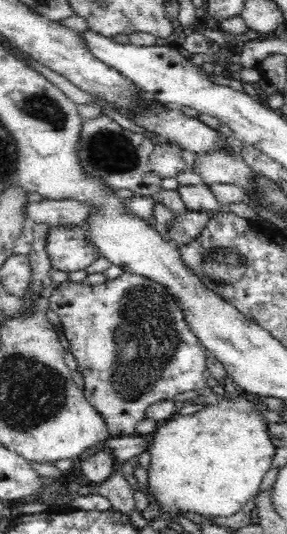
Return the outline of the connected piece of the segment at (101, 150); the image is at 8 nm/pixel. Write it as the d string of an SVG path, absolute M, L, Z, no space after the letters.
M99 114L94 119L82 119L75 157L87 177L95 177L111 189L130 189L136 195L148 198L160 191L163 180L155 175L149 164L155 144L145 134L126 130L109 116Z

